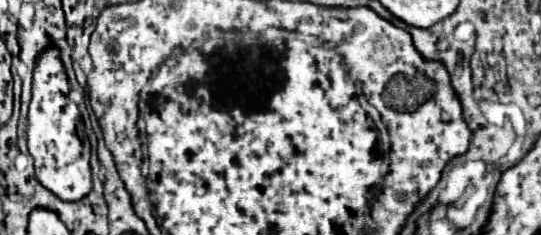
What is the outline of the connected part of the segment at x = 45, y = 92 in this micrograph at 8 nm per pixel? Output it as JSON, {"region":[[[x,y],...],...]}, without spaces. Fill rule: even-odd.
{"region":[[[50,47],[40,55],[34,69],[32,101],[28,111],[28,151],[34,157],[36,179],[62,201],[80,201],[92,191],[90,173],[90,141],[78,105],[68,97],[70,87],[58,57],[58,49]]]}

